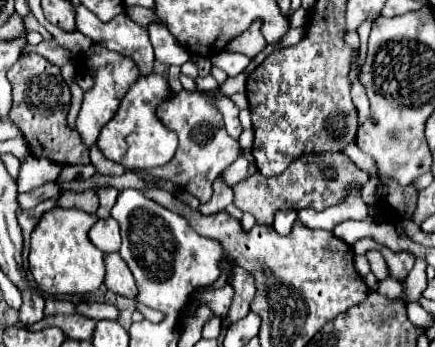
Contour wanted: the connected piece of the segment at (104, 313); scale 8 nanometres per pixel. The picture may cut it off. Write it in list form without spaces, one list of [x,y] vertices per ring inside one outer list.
[[[83,301],[83,303],[79,303],[77,305],[77,313],[81,313],[81,315],[85,315],[85,317],[89,317],[89,319],[95,319],[95,321],[99,321],[99,319],[117,319],[117,313],[119,309],[115,307],[115,305],[111,305],[111,303],[97,303],[97,301]]]

